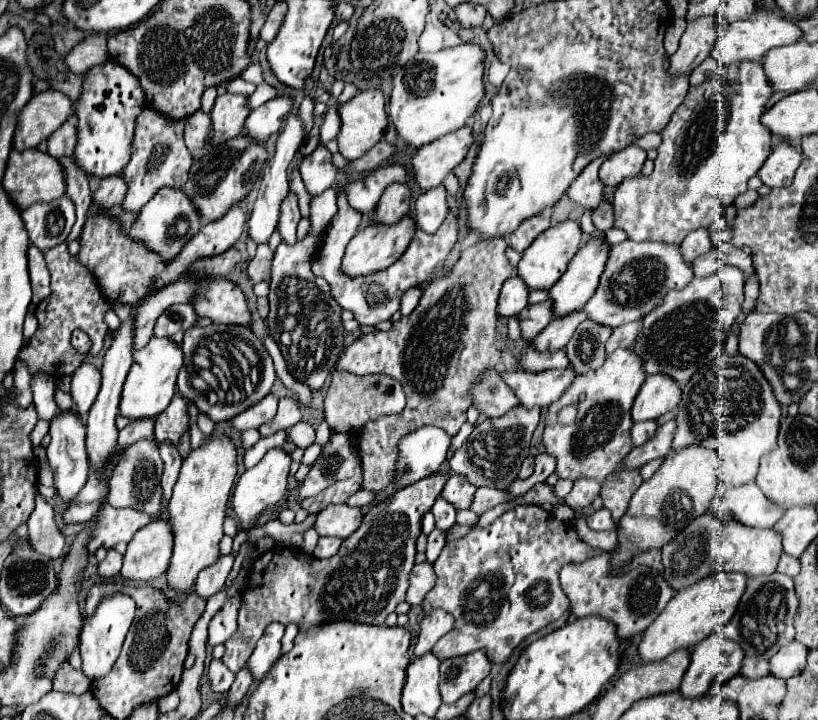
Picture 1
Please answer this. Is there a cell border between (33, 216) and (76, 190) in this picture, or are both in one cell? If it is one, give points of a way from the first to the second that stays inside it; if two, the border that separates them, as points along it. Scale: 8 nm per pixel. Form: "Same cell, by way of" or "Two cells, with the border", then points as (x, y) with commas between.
Two cells, with the border (65, 194), (72, 200), (72, 203), (75, 205), (75, 212), (77, 217), (75, 225), (73, 226), (70, 235), (68, 235), (67, 242)

